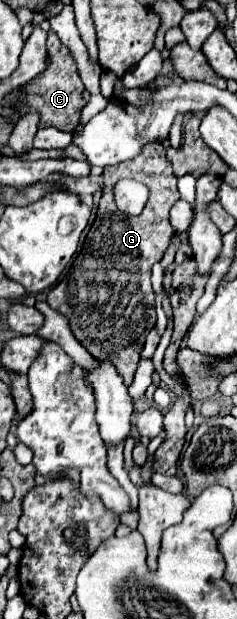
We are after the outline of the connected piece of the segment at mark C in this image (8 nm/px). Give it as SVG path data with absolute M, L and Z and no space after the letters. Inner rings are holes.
M52 30L48 32L48 68L40 76L36 76L28 84L24 84L20 88L20 92L24 92L28 112L40 112L40 120L46 120L46 126L54 126L64 132L74 132L78 128L80 110L86 104L82 100L84 84L78 76L78 70L76 70L72 56L60 44L58 36Z

